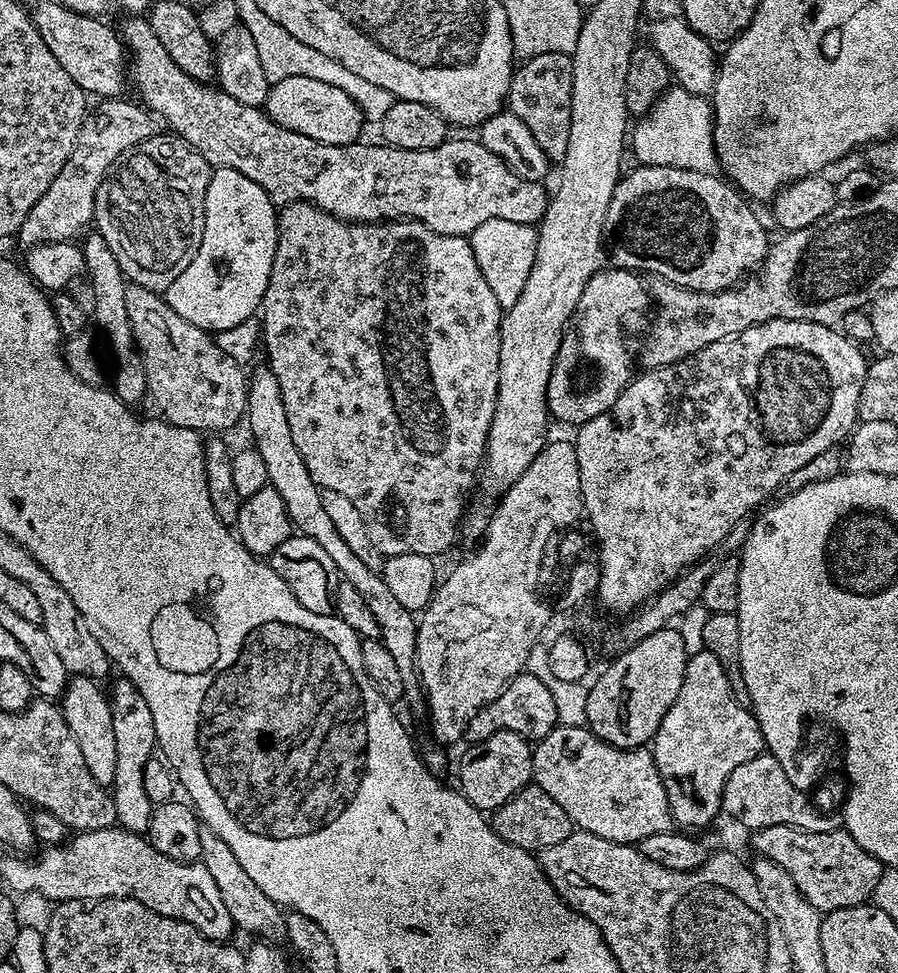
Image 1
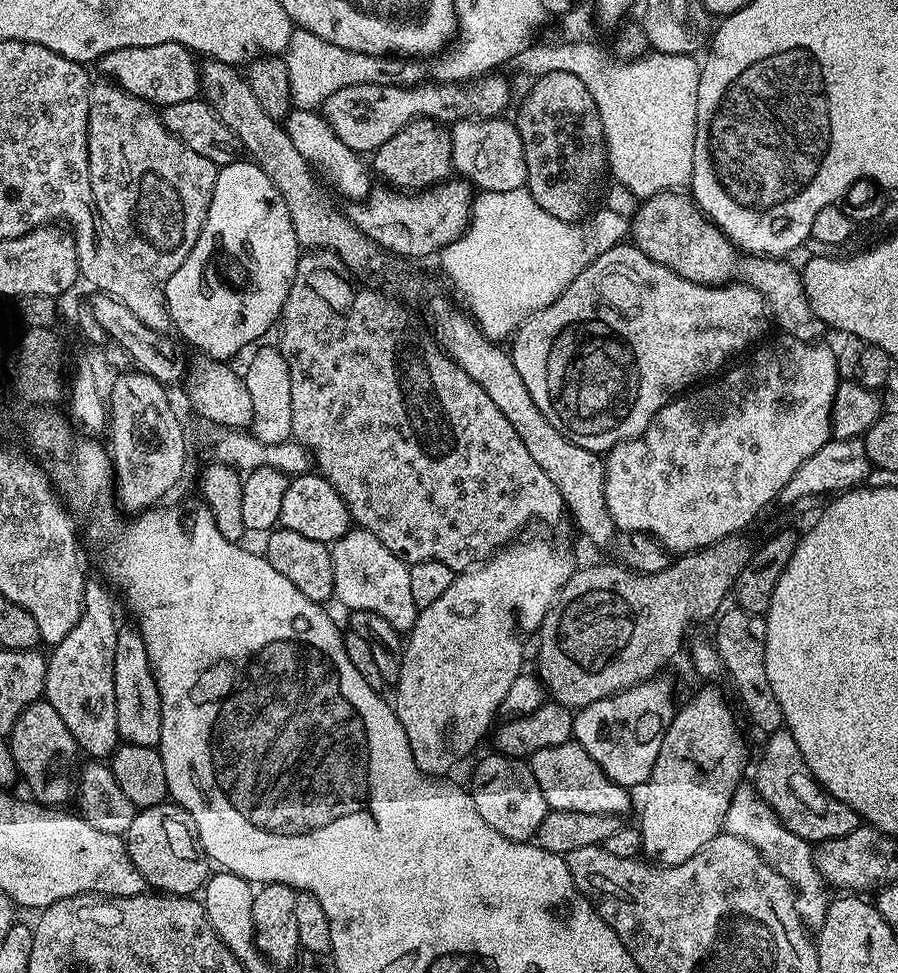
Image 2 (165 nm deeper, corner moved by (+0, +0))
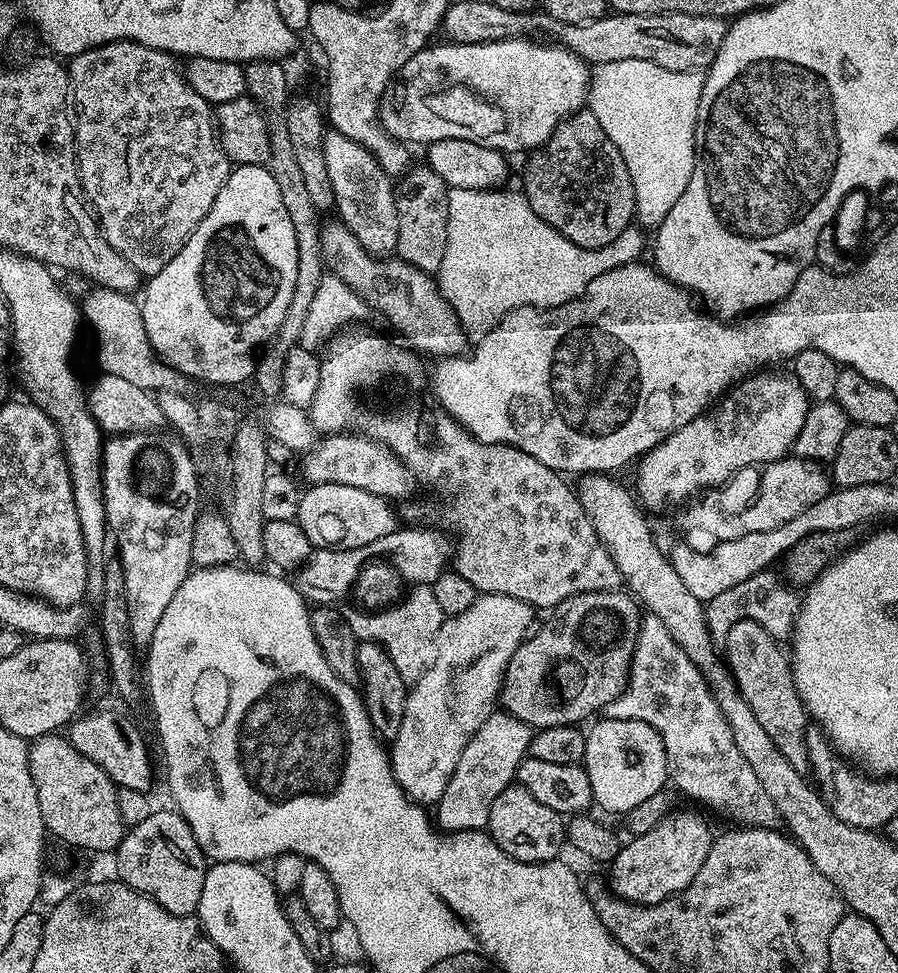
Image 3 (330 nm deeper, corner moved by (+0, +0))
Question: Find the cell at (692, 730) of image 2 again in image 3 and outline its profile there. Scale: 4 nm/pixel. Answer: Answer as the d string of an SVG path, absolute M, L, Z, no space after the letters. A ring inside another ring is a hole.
M669 812L654 830L646 830L646 834L632 836L621 847L620 853L610 862L612 880L610 890L618 898L629 900L635 904L657 904L666 898L676 896L702 870L702 862L710 854L710 846L714 832L696 812Z

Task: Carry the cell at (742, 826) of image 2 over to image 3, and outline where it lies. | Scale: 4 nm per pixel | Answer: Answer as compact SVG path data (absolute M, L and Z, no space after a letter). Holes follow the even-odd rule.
M648 614L641 619L626 690L602 712L609 720L641 720L658 730L662 746L666 746L668 778L677 793L733 816L740 826L776 828L781 823L762 782L742 758L742 750L734 746L734 734L730 734L726 718L722 718L706 678L657 616Z

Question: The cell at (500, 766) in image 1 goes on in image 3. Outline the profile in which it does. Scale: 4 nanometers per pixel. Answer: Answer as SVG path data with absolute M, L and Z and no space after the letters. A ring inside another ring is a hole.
M514 782L490 806L490 818L486 829L493 842L510 858L523 864L539 864L542 860L554 860L561 855L560 847L566 844L566 820L550 806L538 802L530 790Z

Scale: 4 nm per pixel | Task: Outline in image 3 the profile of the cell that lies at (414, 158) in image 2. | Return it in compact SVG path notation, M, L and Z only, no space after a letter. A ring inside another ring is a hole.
M412 166L399 181L396 192L398 238L395 255L410 266L429 274L439 273L442 254L446 252L448 189L449 186L429 166Z

